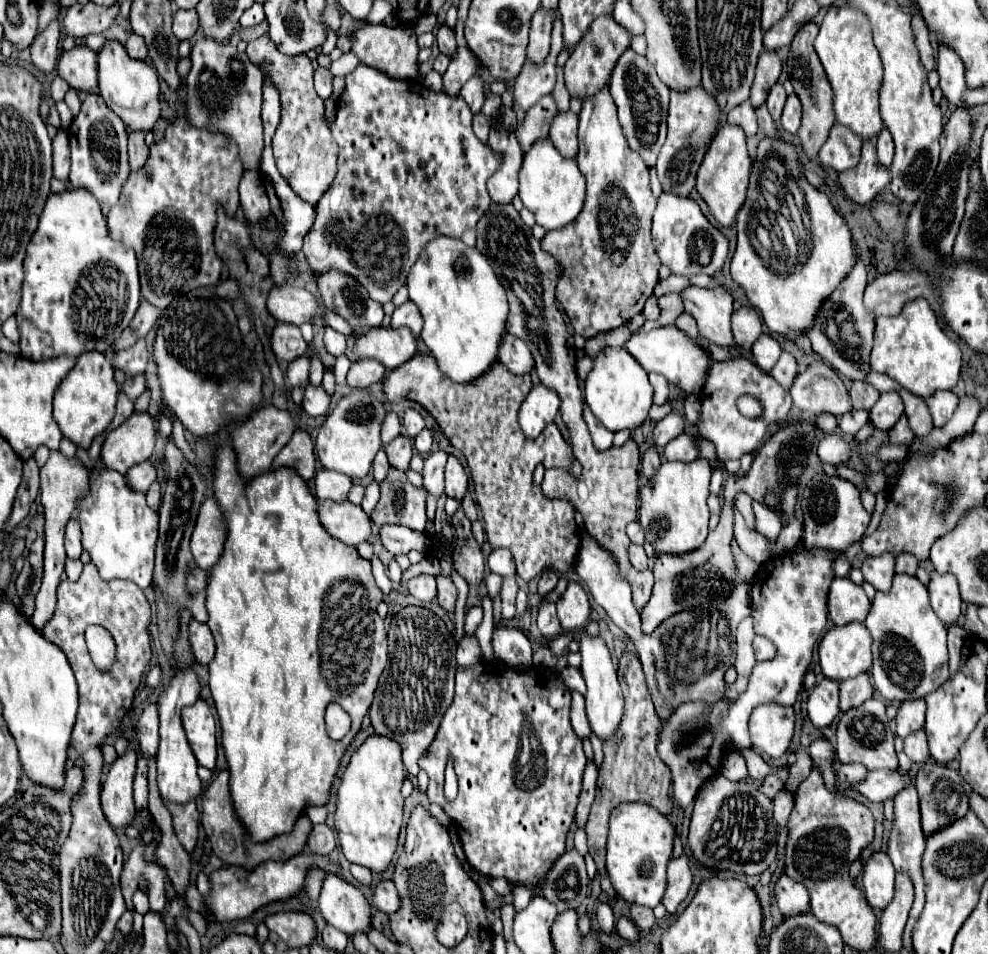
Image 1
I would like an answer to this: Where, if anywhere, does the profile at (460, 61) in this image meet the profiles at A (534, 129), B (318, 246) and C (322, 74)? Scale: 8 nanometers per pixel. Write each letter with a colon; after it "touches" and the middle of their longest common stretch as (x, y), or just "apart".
A: apart
B: touches (450, 94)
C: apart

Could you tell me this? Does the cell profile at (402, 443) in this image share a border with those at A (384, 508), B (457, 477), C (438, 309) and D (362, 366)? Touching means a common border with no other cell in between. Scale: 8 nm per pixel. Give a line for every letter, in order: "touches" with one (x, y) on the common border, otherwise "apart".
A: touches (397, 468)
B: apart
C: apart
D: apart

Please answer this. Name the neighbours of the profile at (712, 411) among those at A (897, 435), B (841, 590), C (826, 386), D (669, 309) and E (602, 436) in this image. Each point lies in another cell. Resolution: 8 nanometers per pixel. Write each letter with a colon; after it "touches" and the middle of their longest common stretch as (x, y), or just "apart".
A: apart
B: apart
C: touches (790, 398)
D: apart
E: apart

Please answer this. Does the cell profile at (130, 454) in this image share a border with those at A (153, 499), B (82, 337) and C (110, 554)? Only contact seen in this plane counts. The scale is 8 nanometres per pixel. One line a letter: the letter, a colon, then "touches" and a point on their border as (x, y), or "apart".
A: apart
B: apart
C: touches (112, 469)

